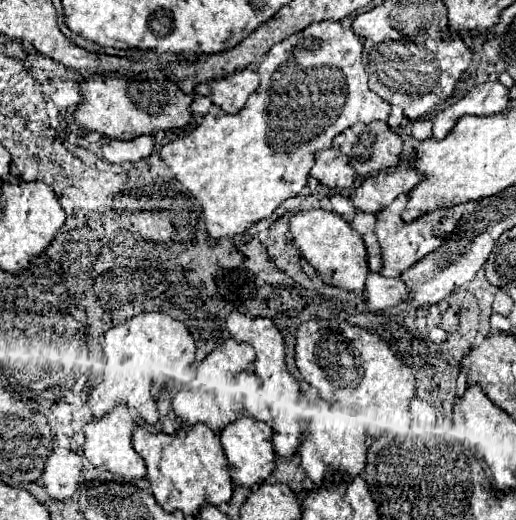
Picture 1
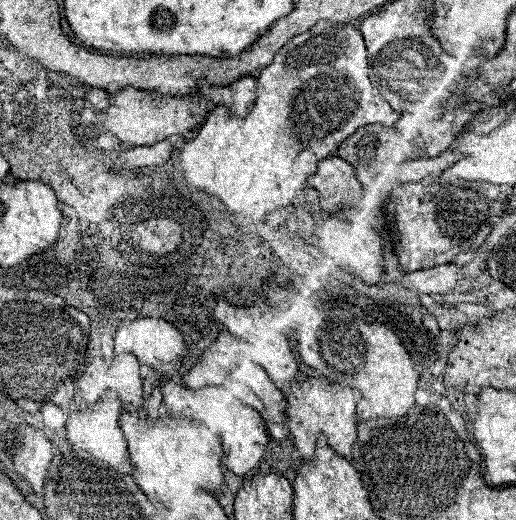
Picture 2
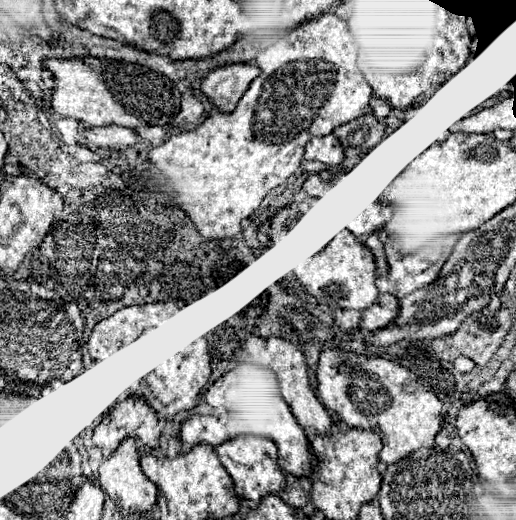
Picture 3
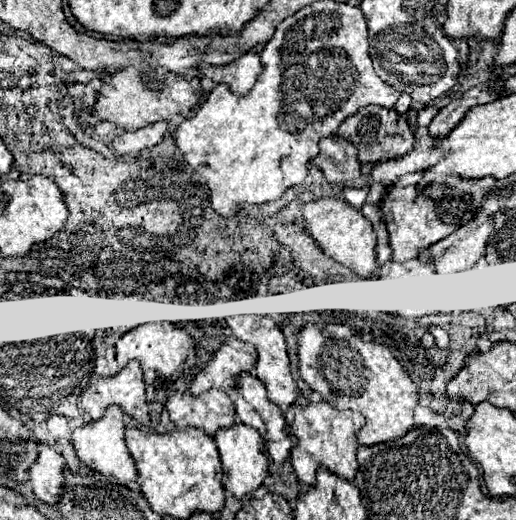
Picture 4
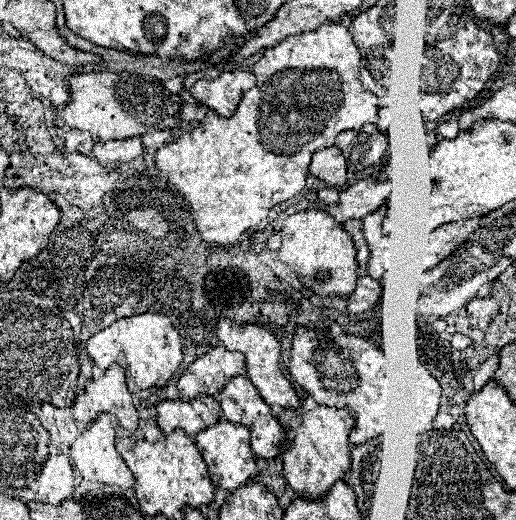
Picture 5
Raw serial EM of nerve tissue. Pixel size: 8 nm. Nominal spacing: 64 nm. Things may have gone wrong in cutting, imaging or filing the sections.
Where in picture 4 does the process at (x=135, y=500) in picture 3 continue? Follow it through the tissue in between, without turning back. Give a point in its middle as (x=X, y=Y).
(x=100, y=443)

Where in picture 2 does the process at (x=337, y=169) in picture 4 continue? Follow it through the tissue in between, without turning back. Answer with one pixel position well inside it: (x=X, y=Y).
(x=337, y=186)

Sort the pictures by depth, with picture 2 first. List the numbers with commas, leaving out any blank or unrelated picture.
2, 4, 1, 5, 3

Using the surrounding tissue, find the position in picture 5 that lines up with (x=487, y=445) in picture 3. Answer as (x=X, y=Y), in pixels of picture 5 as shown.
(x=492, y=433)

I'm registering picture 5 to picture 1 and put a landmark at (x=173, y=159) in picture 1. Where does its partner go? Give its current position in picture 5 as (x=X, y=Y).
(x=171, y=160)

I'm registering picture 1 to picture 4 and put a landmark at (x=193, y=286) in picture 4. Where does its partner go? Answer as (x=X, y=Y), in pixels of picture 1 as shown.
(x=188, y=292)

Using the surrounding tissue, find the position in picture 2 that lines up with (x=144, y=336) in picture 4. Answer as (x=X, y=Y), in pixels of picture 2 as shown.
(x=140, y=332)

